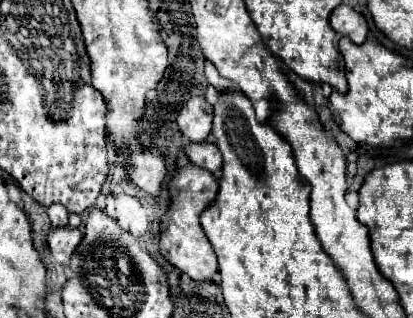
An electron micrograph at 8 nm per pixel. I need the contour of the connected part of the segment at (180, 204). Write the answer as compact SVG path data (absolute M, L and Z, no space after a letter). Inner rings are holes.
M187 163L169 183L169 209L161 217L161 255L187 273L193 281L205 281L211 279L217 271L217 257L213 253L213 247L209 239L205 237L201 225L199 225L199 215L203 209L215 199L217 195L217 177L211 171L205 171L193 163Z

